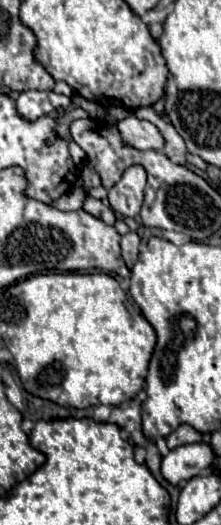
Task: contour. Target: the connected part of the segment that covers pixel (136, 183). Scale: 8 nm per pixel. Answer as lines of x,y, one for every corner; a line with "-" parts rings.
130,166
122,178
110,188
108,200
116,214
136,218
144,202
146,172
142,166

